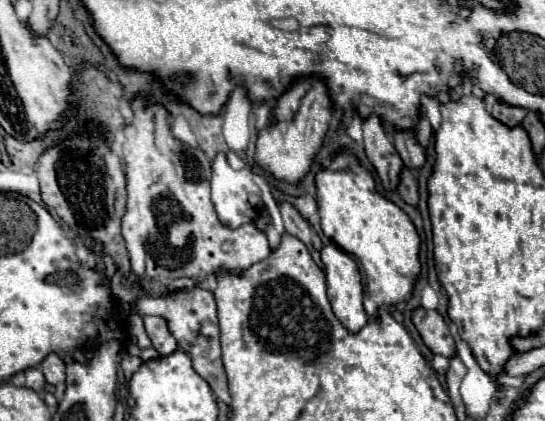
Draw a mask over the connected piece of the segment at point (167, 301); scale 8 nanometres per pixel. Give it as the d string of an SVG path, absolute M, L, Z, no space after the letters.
M195 287L195 291L191 291L191 293L175 291L175 293L171 293L167 297L161 297L161 299L143 297L143 299L139 299L135 303L133 309L139 315L161 315L163 319L167 319L169 329L171 329L173 337L179 343L179 349L185 351L187 355L191 355L193 369L209 383L209 387L215 393L215 397L229 405L229 391L227 391L227 381L225 381L225 369L221 365L219 321L217 321L217 307L215 307L213 293L209 293L209 291L201 289L201 287Z

